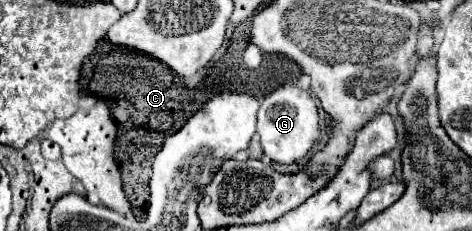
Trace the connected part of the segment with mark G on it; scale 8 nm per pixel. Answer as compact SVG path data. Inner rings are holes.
M286 85L268 94L260 106L256 131L260 135L264 155L270 157L272 163L280 165L302 161L320 137L320 115L312 97L296 85Z

